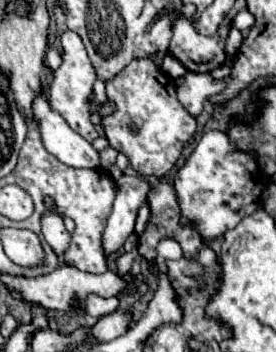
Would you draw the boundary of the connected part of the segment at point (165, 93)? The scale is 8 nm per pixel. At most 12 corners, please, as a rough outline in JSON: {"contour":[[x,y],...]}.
{"contour":[[151,59],[105,81],[107,141],[163,177],[195,133]]}

